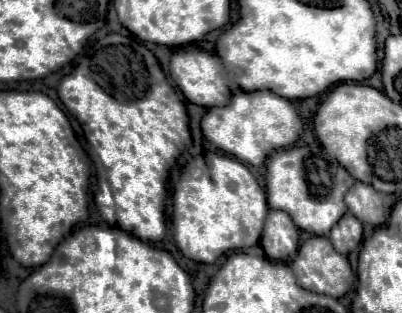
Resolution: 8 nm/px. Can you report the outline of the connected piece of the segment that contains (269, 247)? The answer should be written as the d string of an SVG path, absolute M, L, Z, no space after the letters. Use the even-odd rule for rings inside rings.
M269 210L261 234L261 246L269 260L283 262L297 254L299 228L283 210Z

